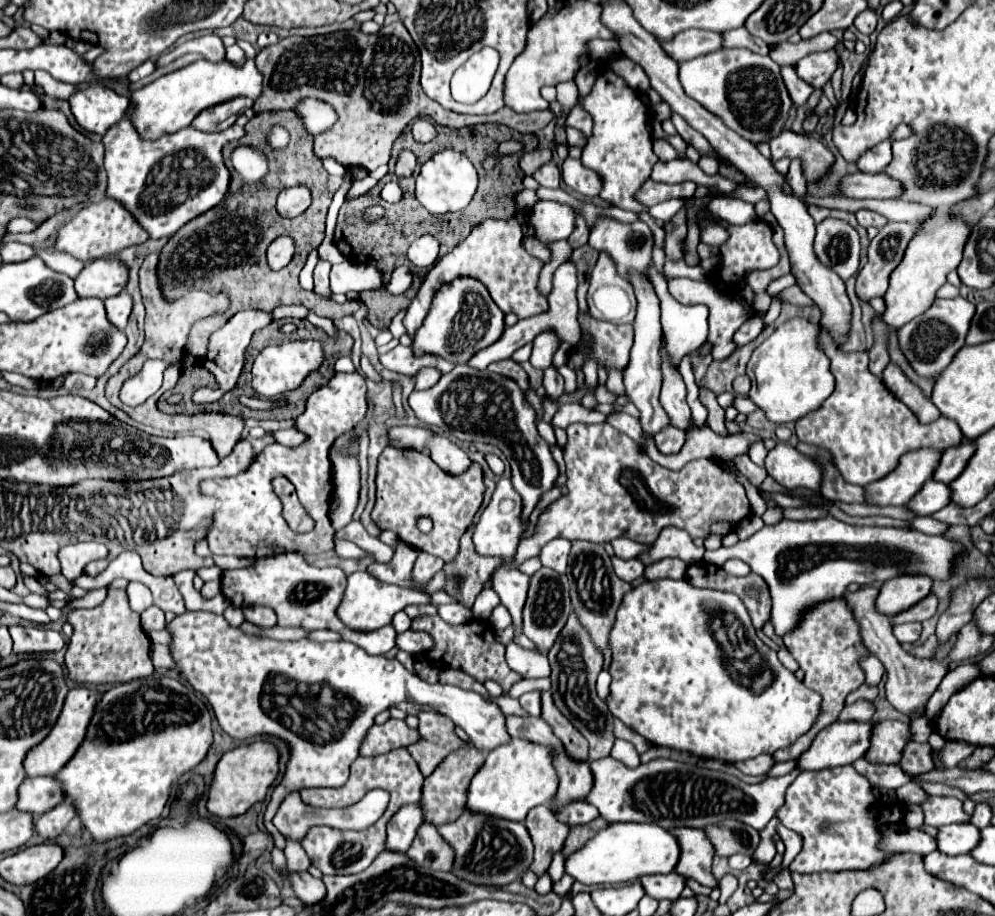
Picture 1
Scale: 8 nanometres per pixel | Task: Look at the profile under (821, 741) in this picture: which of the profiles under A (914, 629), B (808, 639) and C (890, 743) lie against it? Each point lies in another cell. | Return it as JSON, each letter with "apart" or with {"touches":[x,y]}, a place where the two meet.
{"A":"apart","B":{"touches":[815,735]},"C":{"touches":[870,740]}}

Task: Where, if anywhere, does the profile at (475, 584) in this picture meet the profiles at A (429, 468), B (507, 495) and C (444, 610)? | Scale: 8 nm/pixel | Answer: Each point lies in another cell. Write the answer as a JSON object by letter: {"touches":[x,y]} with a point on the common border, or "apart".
{"A":{"touches":[459,545]},"B":{"touches":[480,553]},"C":{"touches":[463,605]}}

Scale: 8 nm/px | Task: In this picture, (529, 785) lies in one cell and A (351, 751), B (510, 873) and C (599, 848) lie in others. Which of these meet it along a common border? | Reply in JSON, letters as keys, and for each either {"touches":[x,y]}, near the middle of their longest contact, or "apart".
{"A":{"touches":[498,745]},"B":{"touches":[493,816]},"C":"apart"}

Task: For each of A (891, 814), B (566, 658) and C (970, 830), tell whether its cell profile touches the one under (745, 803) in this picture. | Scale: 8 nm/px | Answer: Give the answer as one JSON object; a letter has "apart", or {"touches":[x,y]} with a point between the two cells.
{"A":{"touches":[785,793]},"B":{"touches":[599,758]},"C":"apart"}

